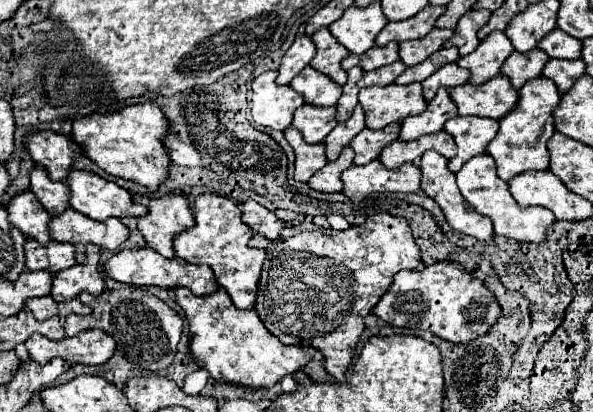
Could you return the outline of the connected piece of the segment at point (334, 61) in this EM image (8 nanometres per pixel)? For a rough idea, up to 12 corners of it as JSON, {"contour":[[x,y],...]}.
{"contour":[[327,27],[311,39],[317,53],[311,67],[345,85],[341,61],[349,51]]}

